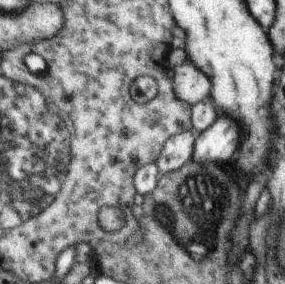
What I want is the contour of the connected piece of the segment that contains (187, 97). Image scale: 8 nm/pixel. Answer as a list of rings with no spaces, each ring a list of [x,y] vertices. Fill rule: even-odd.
[[[191,62],[174,67],[172,87],[176,97],[189,106],[203,101],[211,92],[209,78],[199,72]]]

